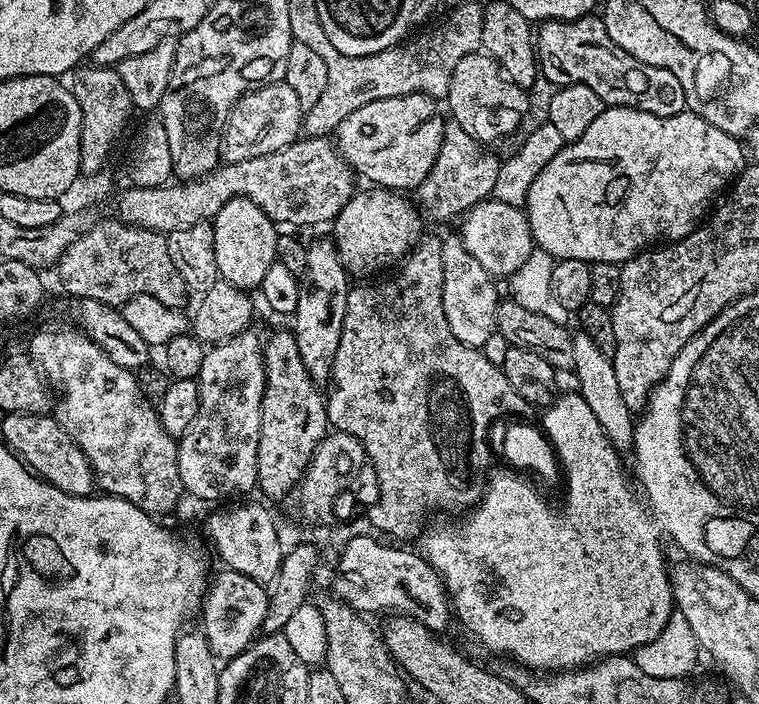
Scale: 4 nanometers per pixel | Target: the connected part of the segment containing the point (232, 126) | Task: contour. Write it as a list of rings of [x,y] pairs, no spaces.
[[[283,82],[263,84],[261,88],[255,88],[247,92],[244,97],[237,100],[228,109],[222,120],[222,131],[219,133],[220,159],[223,163],[246,162],[246,158],[258,158],[262,154],[274,154],[274,150],[282,150],[290,146],[302,132],[302,109],[294,90]]]

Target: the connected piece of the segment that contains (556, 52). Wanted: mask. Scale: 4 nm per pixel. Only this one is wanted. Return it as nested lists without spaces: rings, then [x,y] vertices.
[[[599,15],[579,16],[576,20],[567,22],[554,20],[541,23],[534,39],[539,75],[544,76],[554,85],[590,86],[590,90],[594,90],[594,94],[598,94],[598,98],[602,98],[602,102],[606,106],[614,108],[637,108],[646,114],[655,116],[676,116],[679,112],[685,111],[682,82],[678,78],[674,78],[674,74],[670,74],[670,70],[643,64],[638,58],[634,58],[629,52],[617,46],[614,38],[610,38],[610,34],[606,34],[606,26]]]

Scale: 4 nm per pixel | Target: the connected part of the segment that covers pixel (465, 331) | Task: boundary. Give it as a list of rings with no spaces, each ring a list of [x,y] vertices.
[[[458,238],[444,240],[442,274],[442,310],[446,310],[446,322],[450,322],[450,331],[454,338],[458,338],[458,342],[471,348],[483,349],[486,338],[496,332],[496,311],[502,299],[501,293],[496,293],[497,281]]]

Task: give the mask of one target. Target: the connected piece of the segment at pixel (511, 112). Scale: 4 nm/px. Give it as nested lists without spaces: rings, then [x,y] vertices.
[[[477,50],[466,54],[466,58],[454,66],[446,97],[447,111],[470,138],[485,146],[496,146],[492,144],[506,139],[516,127],[523,125],[524,116],[528,114],[525,96],[525,89],[509,85],[491,56]]]

